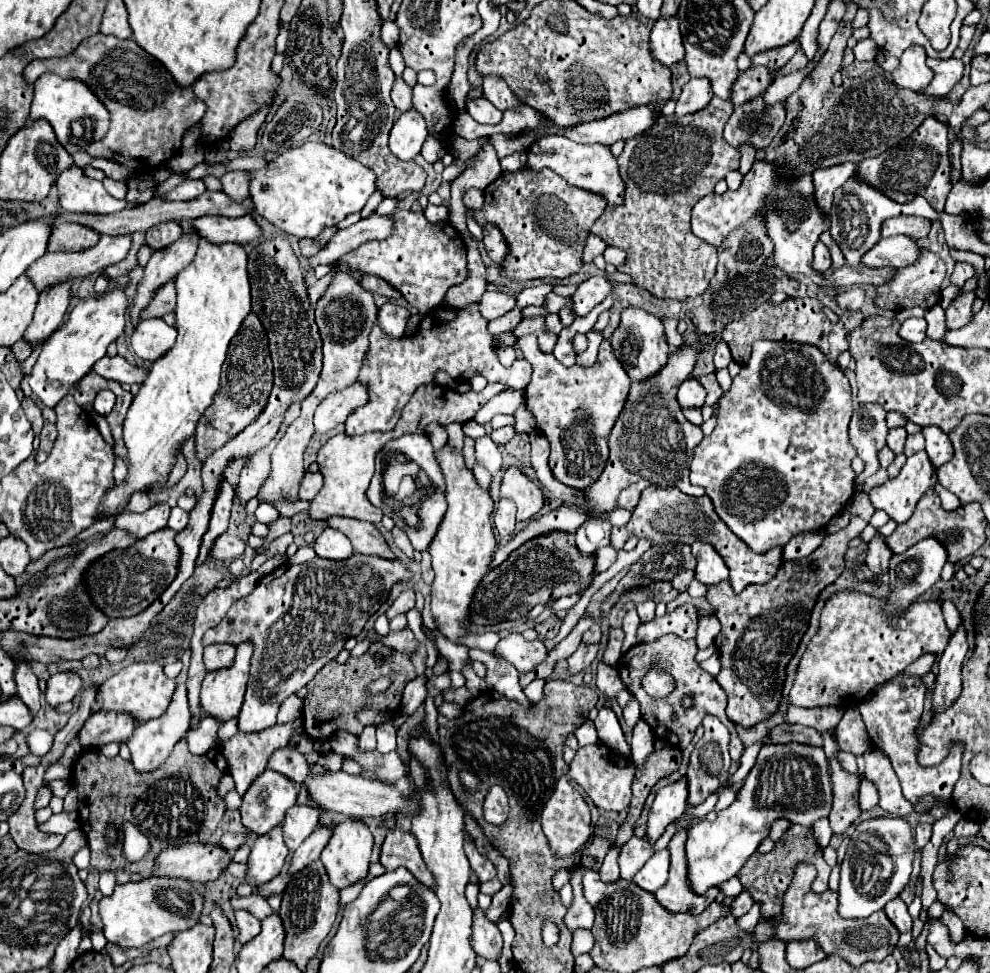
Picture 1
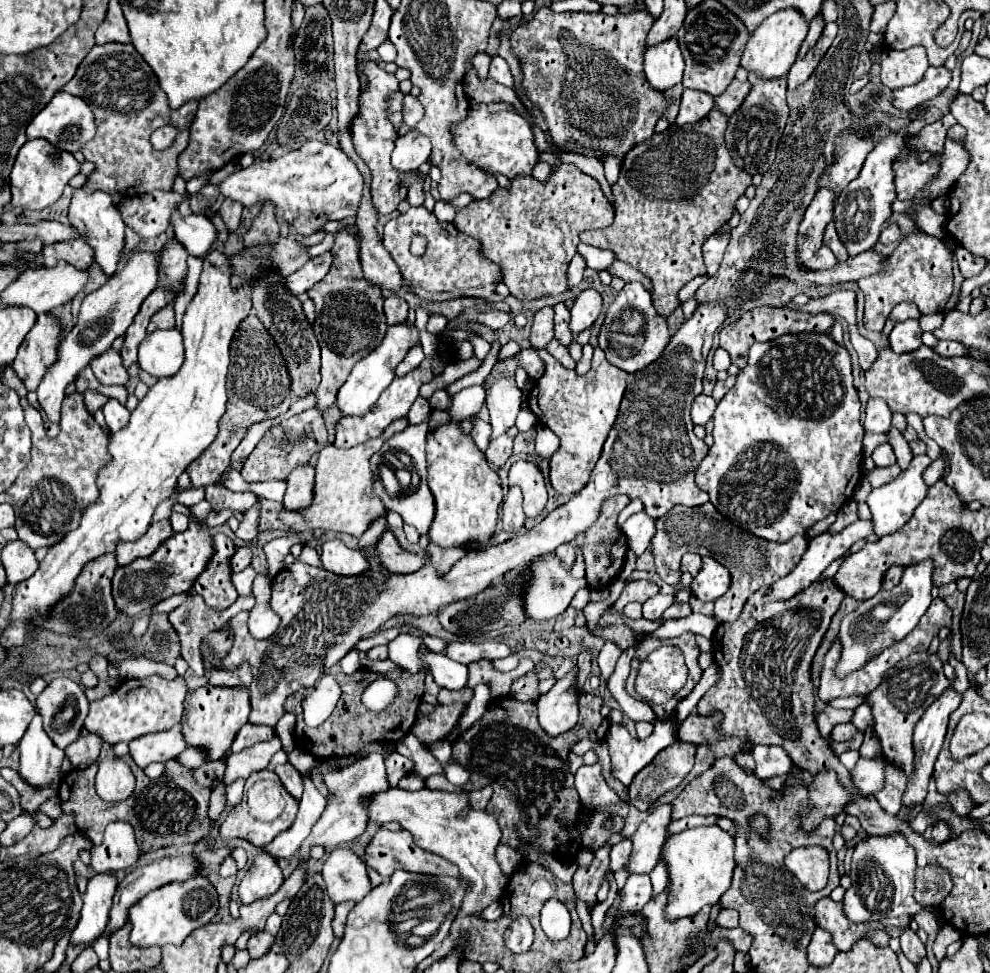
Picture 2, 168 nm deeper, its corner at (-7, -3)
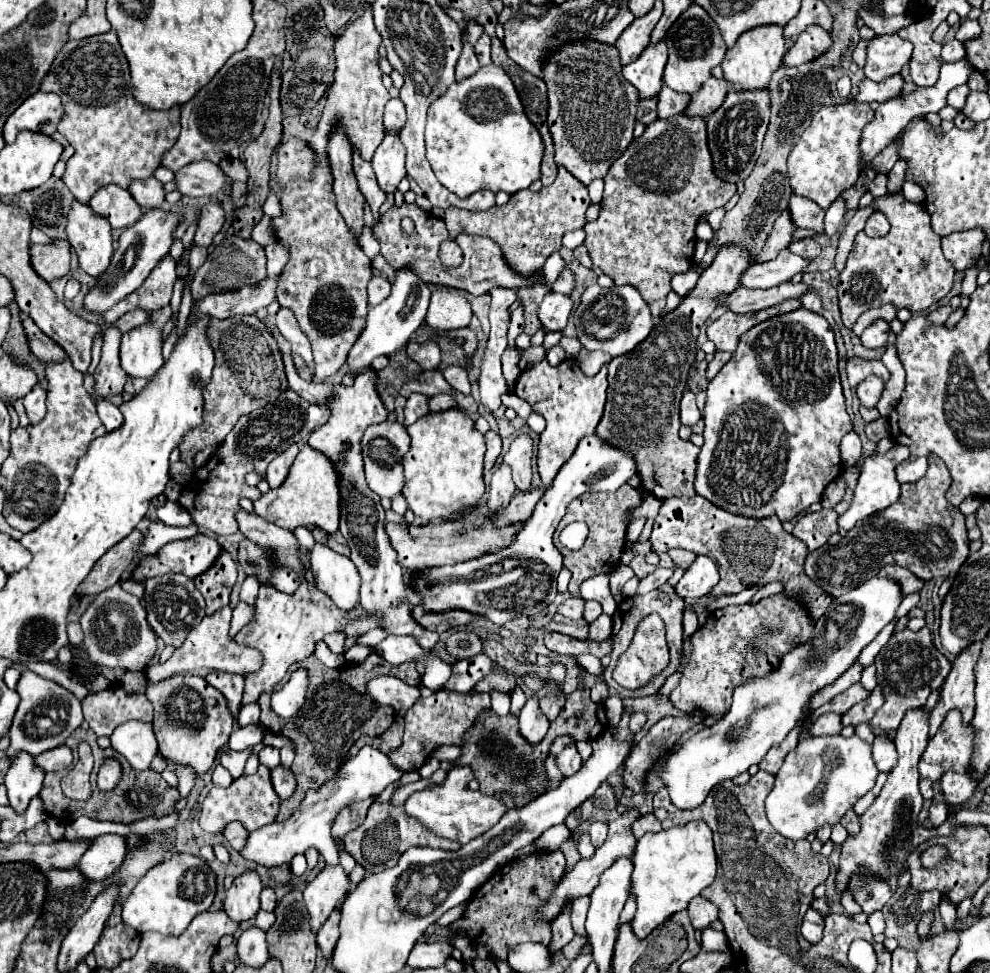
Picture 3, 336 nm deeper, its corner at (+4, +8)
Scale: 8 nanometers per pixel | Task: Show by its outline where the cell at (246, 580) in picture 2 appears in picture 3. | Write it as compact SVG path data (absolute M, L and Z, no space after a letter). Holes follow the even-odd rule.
M226 604L224 608L220 608L218 612L214 612L214 616L204 616L204 620L194 626L184 644L172 654L172 658L168 662L158 662L158 664L150 664L146 670L146 676L150 682L158 682L164 678L170 678L174 674L186 674L192 670L200 670L200 668L208 668L208 670L224 670L224 672L234 672L234 674L246 674L246 672L256 672L262 664L262 656L260 652L256 652L254 648L248 646L238 646L228 630L230 630L230 618L232 618L232 606Z

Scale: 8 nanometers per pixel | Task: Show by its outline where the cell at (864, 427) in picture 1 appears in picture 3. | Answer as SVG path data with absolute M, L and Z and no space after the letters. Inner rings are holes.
M868 376L866 380L862 380L856 388L856 394L858 394L858 400L860 400L860 406L866 406L866 408L876 408L880 396L882 396L882 390L884 390L884 382L876 376Z

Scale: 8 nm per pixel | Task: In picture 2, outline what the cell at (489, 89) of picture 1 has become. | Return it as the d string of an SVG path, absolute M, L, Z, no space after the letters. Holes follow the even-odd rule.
M495 55L495 57L491 59L489 75L491 75L495 81L499 81L499 83L503 83L503 85L507 85L507 87L513 87L513 77L511 77L509 65L507 65L507 63L505 63L505 59L501 59L499 55Z

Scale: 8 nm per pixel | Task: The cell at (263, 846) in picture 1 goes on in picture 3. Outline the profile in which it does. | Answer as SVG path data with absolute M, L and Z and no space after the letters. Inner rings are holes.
M246 870L238 874L226 892L224 910L236 922L246 922L256 916L260 910L260 892L262 892L262 876L256 870Z

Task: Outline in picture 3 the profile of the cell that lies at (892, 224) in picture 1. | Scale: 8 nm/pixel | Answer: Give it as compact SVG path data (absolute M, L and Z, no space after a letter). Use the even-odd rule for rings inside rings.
M874 212L874 214L868 218L864 232L866 232L868 236L884 236L884 234L888 234L888 228L890 228L888 218L886 218L882 212Z

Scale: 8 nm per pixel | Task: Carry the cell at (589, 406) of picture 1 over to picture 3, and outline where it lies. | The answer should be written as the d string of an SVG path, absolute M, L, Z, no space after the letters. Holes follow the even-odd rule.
M542 360L540 364L520 374L514 386L514 394L526 400L532 406L532 410L542 414L546 420L546 430L540 434L538 442L538 472L546 486L552 484L562 464L570 460L582 436L594 434L606 402L606 374L608 368L602 366L602 370L596 376L586 376L576 360L564 360L554 368L546 360Z

